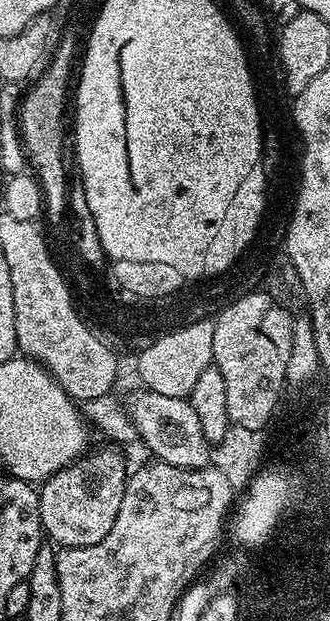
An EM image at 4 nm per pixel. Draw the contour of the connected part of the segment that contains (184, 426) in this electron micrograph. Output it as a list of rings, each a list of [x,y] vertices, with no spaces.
[[[141,387],[127,399],[127,412],[140,444],[145,444],[153,452],[152,456],[168,465],[183,469],[204,469],[210,464],[210,442],[206,441],[199,417],[183,397],[159,395],[155,391]]]

